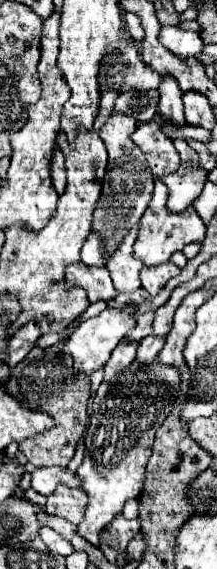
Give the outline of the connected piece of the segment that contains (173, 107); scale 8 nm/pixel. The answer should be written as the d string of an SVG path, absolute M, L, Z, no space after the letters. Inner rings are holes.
M162 77L162 85L158 85L160 91L160 103L158 113L174 119L176 125L184 127L184 105L182 105L182 91L178 89L178 81L174 77Z

